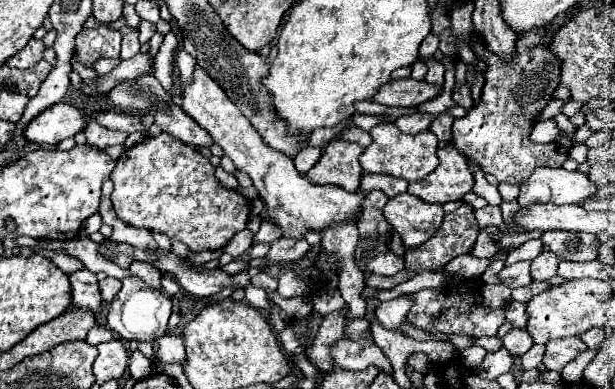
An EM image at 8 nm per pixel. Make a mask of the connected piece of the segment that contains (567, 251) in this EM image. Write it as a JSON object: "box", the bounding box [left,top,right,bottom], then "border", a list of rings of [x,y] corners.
{"box":[541,232,597,262],"border":[[[543,232],[541,240],[551,246],[551,252],[559,260],[587,262],[597,258],[597,236],[581,232]]]}

